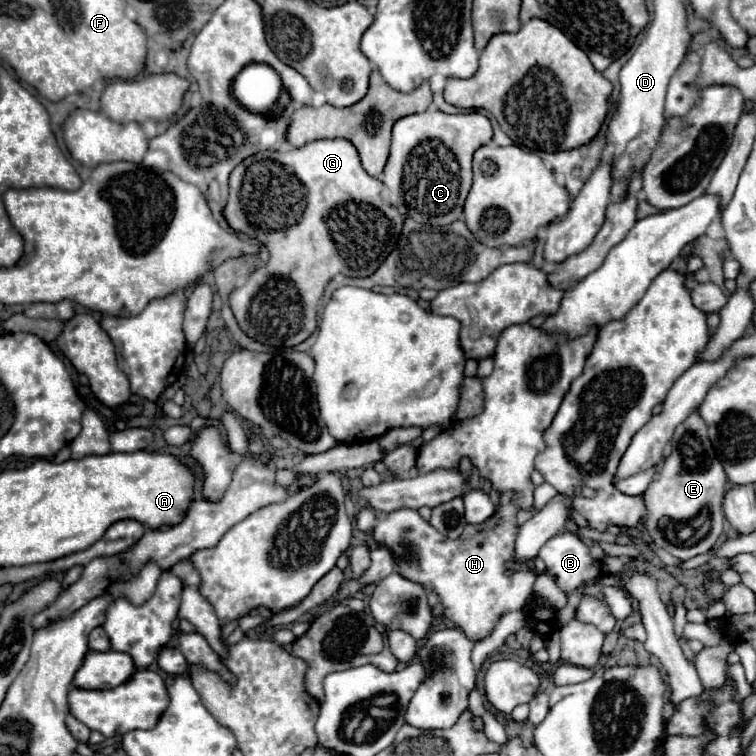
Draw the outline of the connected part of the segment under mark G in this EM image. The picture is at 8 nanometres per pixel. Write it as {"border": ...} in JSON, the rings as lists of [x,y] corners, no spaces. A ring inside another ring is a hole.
{"border":[[[291,101],[284,112],[276,118],[267,119],[267,117],[261,114],[261,117],[263,117],[263,131],[261,131],[261,134],[263,134],[263,136],[271,136],[271,149],[259,151],[259,153],[255,153],[255,155],[251,155],[251,157],[243,159],[243,161],[231,171],[231,177],[229,177],[229,199],[227,199],[227,205],[223,207],[223,215],[225,215],[227,223],[229,223],[235,231],[247,233],[249,237],[257,239],[259,243],[263,243],[263,245],[269,249],[269,261],[267,261],[267,265],[261,267],[261,269],[257,269],[257,271],[253,271],[243,287],[231,291],[231,295],[229,295],[229,305],[231,305],[231,309],[233,309],[233,315],[235,315],[235,319],[237,319],[239,327],[241,327],[249,337],[253,337],[253,339],[257,339],[257,341],[261,341],[261,343],[265,343],[265,345],[271,345],[271,347],[295,347],[295,345],[299,345],[301,341],[305,341],[305,339],[315,331],[315,327],[317,327],[317,301],[319,301],[319,297],[323,295],[323,289],[325,289],[325,285],[329,283],[329,279],[331,279],[333,275],[337,275],[337,273],[343,273],[343,275],[347,275],[347,277],[369,277],[371,273],[375,273],[375,269],[385,261],[385,257],[387,257],[387,255],[393,251],[393,247],[397,245],[397,237],[399,237],[401,227],[403,227],[403,215],[401,215],[401,211],[383,201],[383,197],[381,197],[383,183],[381,183],[377,177],[371,177],[371,175],[361,167],[359,153],[357,153],[355,145],[351,145],[351,141],[347,141],[347,139],[319,139],[319,141],[311,141],[311,143],[307,143],[307,145],[303,145],[303,147],[293,147],[293,145],[291,145],[289,149],[283,149],[283,145],[289,143],[289,141],[287,141],[287,129],[289,129],[289,125],[291,125],[291,115],[293,115],[299,107],[305,107],[305,105],[301,105],[301,103],[297,103],[297,101]],[[331,211],[337,211],[337,241],[333,239],[331,229],[329,229],[329,223],[327,223],[327,221],[329,221],[327,215],[329,215]]]}

